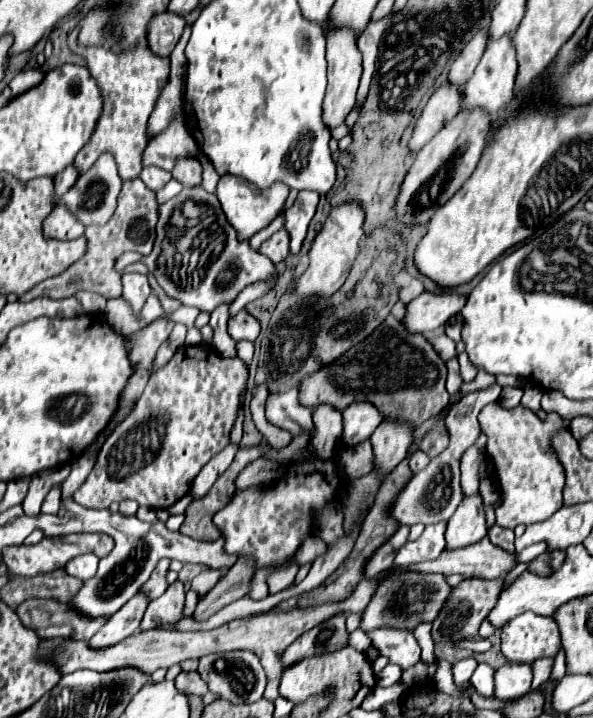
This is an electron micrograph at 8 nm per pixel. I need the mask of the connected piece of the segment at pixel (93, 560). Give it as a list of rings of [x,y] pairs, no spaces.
[[[84,554],[84,556],[76,556],[68,562],[68,566],[64,566],[64,570],[68,574],[72,574],[74,578],[80,578],[82,582],[90,580],[96,574],[98,568],[98,558],[92,554]]]

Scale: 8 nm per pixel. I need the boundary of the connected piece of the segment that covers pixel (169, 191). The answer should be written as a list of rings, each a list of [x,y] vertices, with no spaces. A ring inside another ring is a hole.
[[[172,178],[160,192],[156,192],[156,196],[158,196],[158,202],[162,204],[162,202],[166,202],[168,198],[174,198],[178,192],[182,190],[182,184],[176,180],[176,178]]]

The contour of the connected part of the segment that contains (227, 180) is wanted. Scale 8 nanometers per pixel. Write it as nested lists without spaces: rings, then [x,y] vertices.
[[[224,174],[218,182],[216,188],[216,196],[222,204],[222,210],[228,218],[228,222],[232,222],[232,226],[236,228],[236,232],[240,234],[240,238],[250,238],[254,232],[262,230],[264,226],[268,226],[272,222],[272,218],[282,210],[282,204],[288,196],[288,186],[284,182],[274,182],[270,188],[266,190],[258,190],[252,184],[244,182],[244,178],[240,176],[232,176],[232,174]]]

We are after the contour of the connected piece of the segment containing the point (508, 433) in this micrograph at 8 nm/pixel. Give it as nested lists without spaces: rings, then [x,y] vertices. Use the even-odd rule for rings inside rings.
[[[492,402],[480,412],[480,424],[482,424],[482,432],[488,436],[484,450],[492,462],[494,478],[498,480],[502,490],[500,504],[496,506],[496,524],[504,528],[516,528],[518,524],[534,524],[534,522],[542,522],[544,518],[550,518],[562,506],[562,492],[566,484],[566,472],[552,448],[552,436],[558,430],[568,428],[566,422],[558,414],[548,414],[546,420],[540,420],[530,408],[516,406],[514,410],[512,408],[506,410],[498,402]]]

